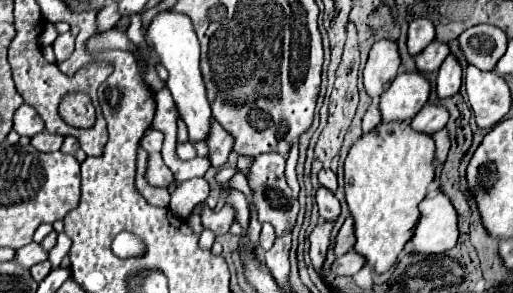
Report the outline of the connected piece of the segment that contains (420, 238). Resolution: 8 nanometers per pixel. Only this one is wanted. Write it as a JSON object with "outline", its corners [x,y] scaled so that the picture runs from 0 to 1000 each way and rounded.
{"outline":[[[854,659],[819,693],[819,754],[803,809],[815,863],[865,863],[893,823],[893,734],[881,686]]]}

